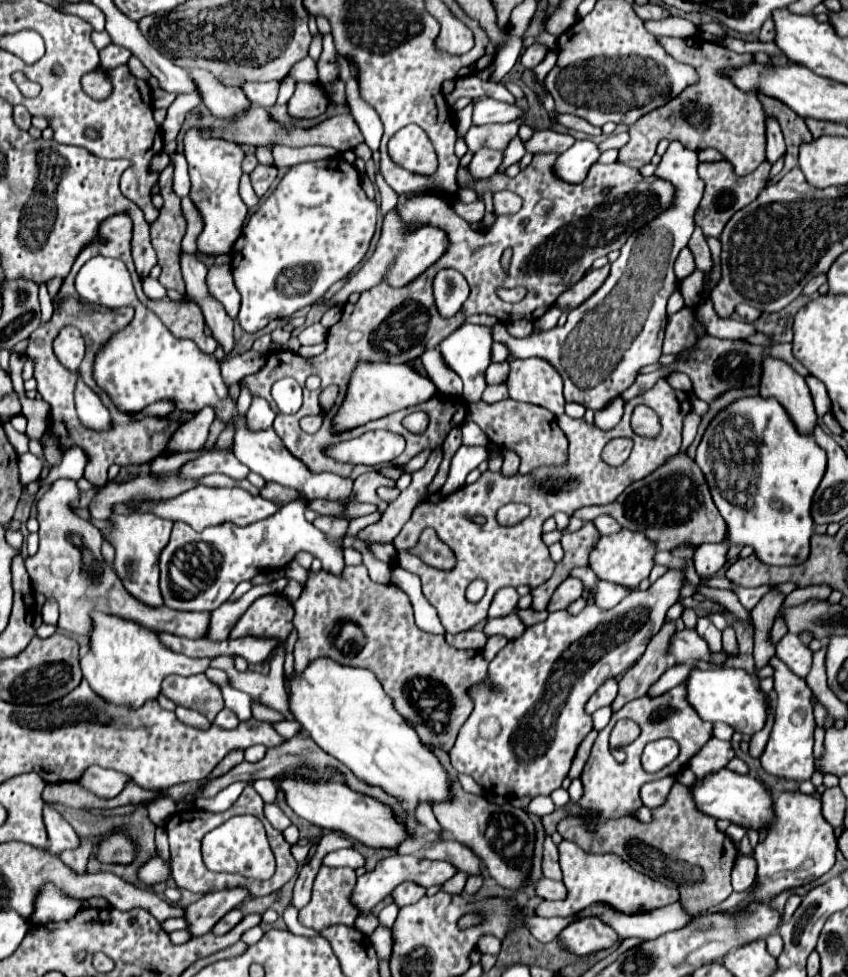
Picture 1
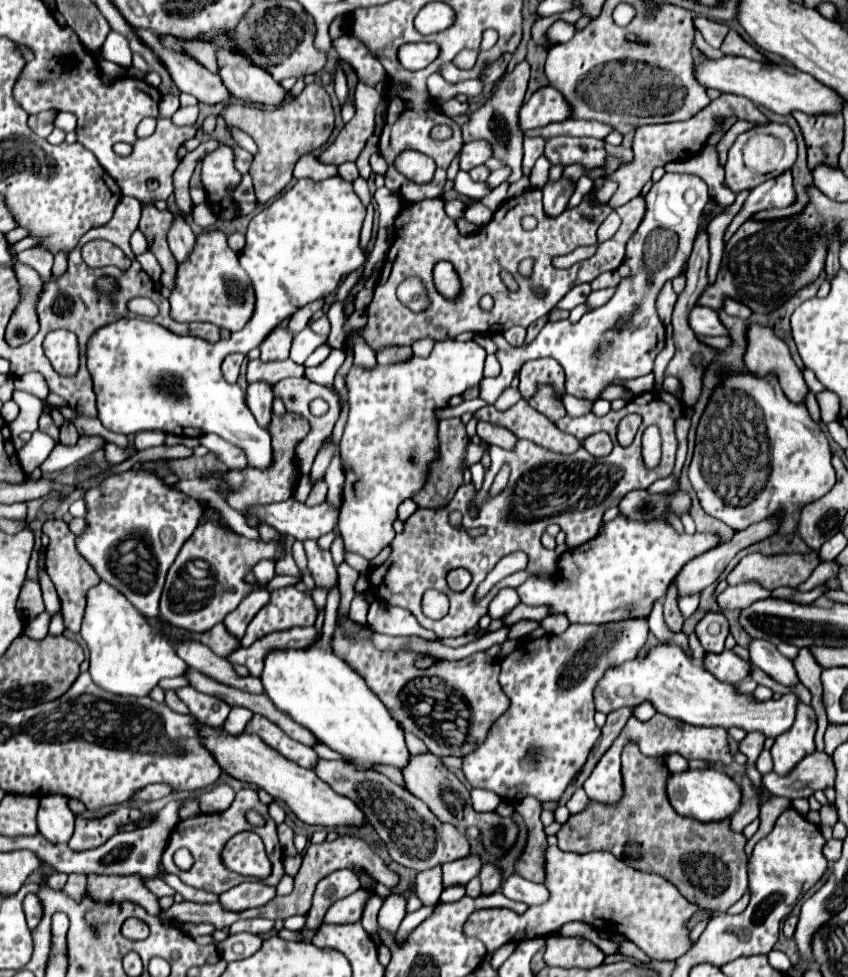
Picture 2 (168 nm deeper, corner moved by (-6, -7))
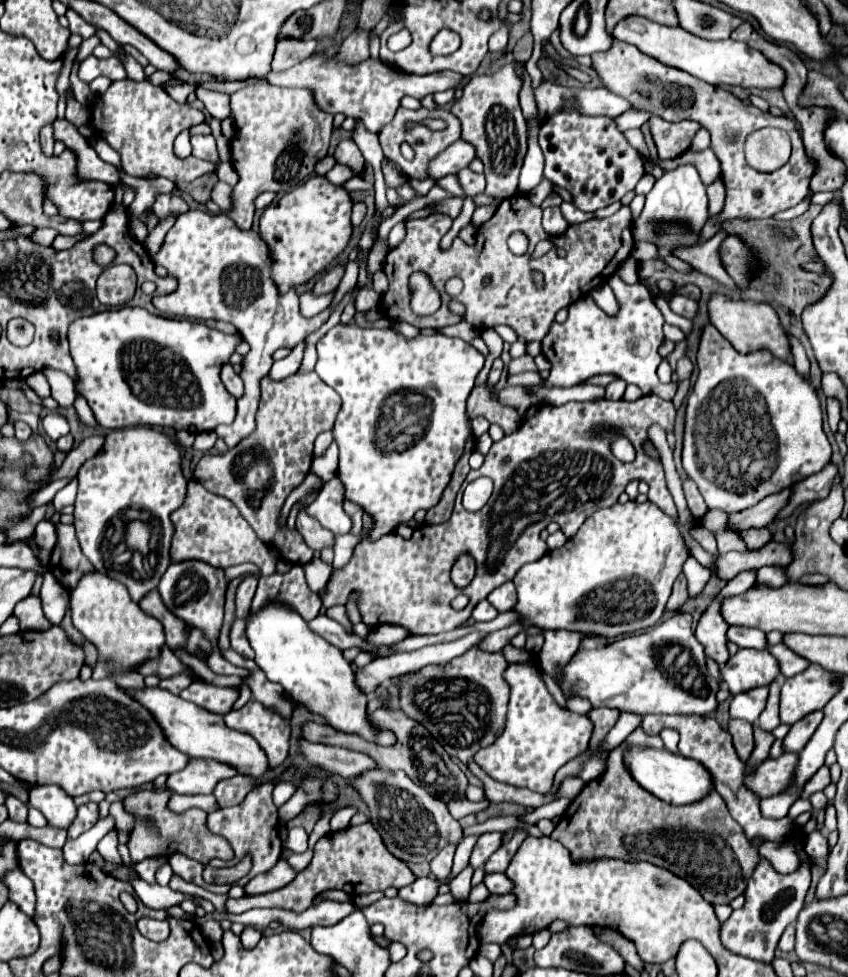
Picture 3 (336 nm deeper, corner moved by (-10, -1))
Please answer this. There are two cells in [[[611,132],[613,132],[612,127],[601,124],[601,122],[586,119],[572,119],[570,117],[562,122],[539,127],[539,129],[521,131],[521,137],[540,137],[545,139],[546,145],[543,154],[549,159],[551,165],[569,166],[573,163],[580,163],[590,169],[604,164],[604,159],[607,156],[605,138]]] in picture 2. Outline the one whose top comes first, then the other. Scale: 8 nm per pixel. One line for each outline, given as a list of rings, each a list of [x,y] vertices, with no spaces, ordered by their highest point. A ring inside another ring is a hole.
[[[570,117],[567,120],[558,123],[552,123],[539,129],[530,129],[521,131],[521,137],[551,139],[558,136],[571,136],[571,137],[593,137],[599,140],[607,138],[608,134],[611,134],[613,129],[611,126],[601,124],[586,119],[572,119]]]
[[[571,136],[547,139],[543,154],[551,165],[569,166],[580,163],[589,169],[602,166],[607,156],[605,139]]]

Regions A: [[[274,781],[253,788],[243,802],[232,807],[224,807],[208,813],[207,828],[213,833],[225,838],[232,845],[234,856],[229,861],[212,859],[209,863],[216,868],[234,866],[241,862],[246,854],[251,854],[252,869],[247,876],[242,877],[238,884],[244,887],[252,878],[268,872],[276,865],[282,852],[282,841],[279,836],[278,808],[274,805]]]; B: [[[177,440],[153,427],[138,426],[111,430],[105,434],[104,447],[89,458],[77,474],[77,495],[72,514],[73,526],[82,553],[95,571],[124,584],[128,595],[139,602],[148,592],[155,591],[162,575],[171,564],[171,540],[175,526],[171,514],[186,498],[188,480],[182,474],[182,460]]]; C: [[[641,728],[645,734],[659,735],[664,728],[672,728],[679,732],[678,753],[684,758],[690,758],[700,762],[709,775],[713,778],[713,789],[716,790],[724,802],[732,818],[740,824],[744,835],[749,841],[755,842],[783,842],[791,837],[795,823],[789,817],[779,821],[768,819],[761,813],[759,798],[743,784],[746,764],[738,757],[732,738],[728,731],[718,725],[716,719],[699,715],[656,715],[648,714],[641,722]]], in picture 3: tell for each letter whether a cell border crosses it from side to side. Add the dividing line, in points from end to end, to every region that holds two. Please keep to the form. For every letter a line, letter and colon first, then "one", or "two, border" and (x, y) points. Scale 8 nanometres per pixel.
A: one
B: one
C: one

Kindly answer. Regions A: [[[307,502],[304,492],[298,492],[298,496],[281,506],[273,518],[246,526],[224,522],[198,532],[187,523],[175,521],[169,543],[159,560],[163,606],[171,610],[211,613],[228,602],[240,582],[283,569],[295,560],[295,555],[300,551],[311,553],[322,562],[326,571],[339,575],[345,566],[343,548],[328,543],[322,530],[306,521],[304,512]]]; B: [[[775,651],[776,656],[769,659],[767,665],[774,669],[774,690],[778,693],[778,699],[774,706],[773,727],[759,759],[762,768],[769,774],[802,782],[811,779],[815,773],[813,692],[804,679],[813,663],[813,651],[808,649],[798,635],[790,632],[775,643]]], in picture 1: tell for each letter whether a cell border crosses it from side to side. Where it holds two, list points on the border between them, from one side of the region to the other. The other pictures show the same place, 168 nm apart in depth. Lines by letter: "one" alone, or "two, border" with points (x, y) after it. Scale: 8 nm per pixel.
A: one
B: two, border (774, 656), (777, 656), (803, 678)

